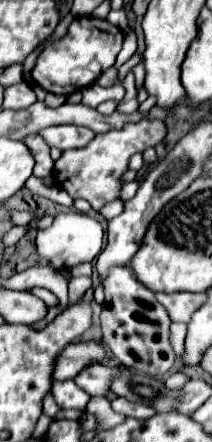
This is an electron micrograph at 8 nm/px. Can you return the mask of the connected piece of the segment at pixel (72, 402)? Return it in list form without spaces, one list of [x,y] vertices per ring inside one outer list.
[[[73,379],[69,381],[55,381],[53,383],[53,397],[61,409],[79,409],[85,411],[85,405],[89,401],[89,393],[85,393]]]

